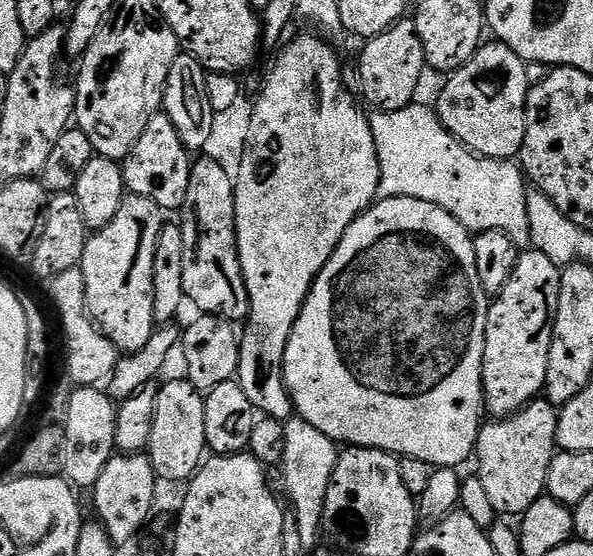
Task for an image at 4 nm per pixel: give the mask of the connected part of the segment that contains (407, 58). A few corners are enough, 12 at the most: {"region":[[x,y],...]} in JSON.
{"region":[[413,20],[369,38],[358,81],[369,108],[415,100],[427,68]]}

